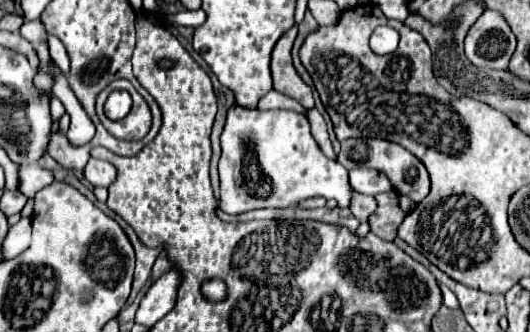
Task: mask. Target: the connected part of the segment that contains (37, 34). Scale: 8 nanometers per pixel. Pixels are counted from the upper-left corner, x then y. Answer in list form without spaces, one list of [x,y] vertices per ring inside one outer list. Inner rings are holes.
[[[40,20],[36,22],[24,22],[24,26],[20,28],[20,34],[34,46],[34,50],[38,52],[40,64],[44,64],[44,68],[50,68],[50,52],[48,52],[48,32],[44,28],[44,24]]]

